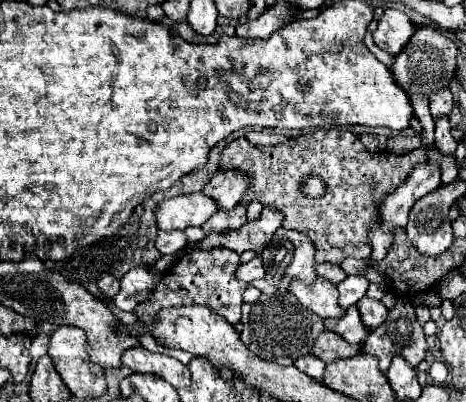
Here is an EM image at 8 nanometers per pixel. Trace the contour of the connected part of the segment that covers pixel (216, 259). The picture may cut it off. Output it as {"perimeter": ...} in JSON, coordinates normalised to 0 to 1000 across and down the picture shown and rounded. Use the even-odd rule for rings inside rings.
{"perimeter":[[[451,617],[451,622],[416,622],[408,632],[386,637],[386,647],[352,682],[348,711],[330,726],[322,751],[309,751],[288,776],[298,796],[324,806],[335,796],[335,776],[365,761],[403,761],[403,756],[433,756],[446,761],[468,786],[485,791],[498,811],[515,801],[515,761],[519,761],[519,726],[528,706],[515,701],[502,677],[515,662],[515,637],[489,617]]]}

